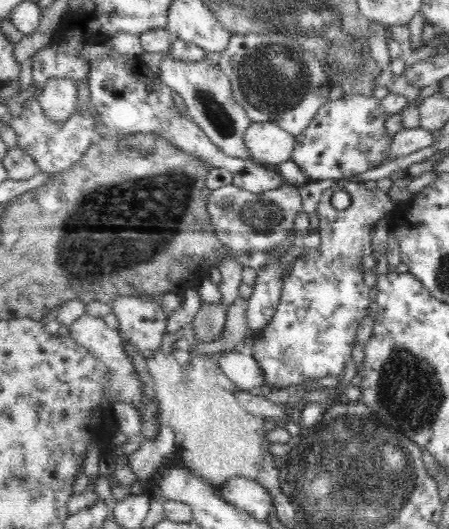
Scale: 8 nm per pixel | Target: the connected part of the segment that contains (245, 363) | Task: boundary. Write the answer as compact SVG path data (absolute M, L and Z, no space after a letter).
M226 352L216 356L216 363L222 372L241 390L250 391L264 385L264 375L253 356Z

